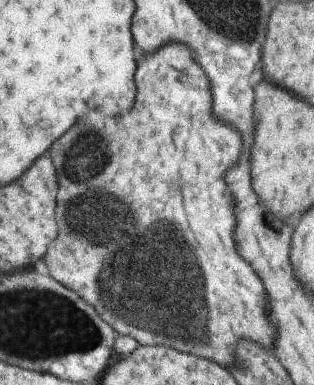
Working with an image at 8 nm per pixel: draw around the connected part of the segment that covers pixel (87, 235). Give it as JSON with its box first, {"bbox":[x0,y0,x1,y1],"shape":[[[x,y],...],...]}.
{"bbox":[42,41,276,367],"shape":[[[168,41],[158,51],[142,55],[140,61],[136,63],[134,81],[136,81],[136,101],[134,101],[134,107],[132,107],[130,113],[126,113],[122,117],[120,115],[112,115],[112,117],[106,115],[104,117],[102,113],[84,113],[48,149],[52,165],[56,169],[56,173],[58,173],[56,175],[58,197],[56,197],[56,209],[54,209],[54,219],[56,219],[56,225],[58,225],[58,235],[48,245],[48,251],[42,257],[42,261],[44,261],[46,269],[48,269],[48,275],[52,279],[56,279],[58,283],[62,283],[64,287],[72,289],[74,293],[78,293],[86,303],[90,303],[96,309],[96,313],[108,325],[112,325],[112,329],[118,333],[118,337],[120,335],[134,337],[134,341],[138,343],[138,347],[166,347],[166,349],[176,349],[178,353],[188,353],[190,357],[210,359],[210,361],[214,361],[214,365],[220,365],[220,367],[234,363],[234,359],[236,359],[234,357],[234,347],[242,339],[254,341],[256,345],[262,345],[262,349],[270,349],[272,341],[276,337],[276,327],[270,323],[270,319],[266,315],[268,297],[266,297],[266,291],[264,291],[262,283],[258,281],[258,275],[236,253],[236,247],[234,247],[234,227],[236,227],[234,197],[232,197],[232,193],[228,191],[228,187],[224,183],[226,169],[236,167],[236,163],[238,163],[240,143],[242,143],[240,135],[232,127],[228,127],[226,123],[218,121],[212,115],[212,111],[210,111],[210,107],[212,107],[212,95],[210,95],[208,79],[202,73],[202,69],[196,65],[194,53],[186,45]]]}

